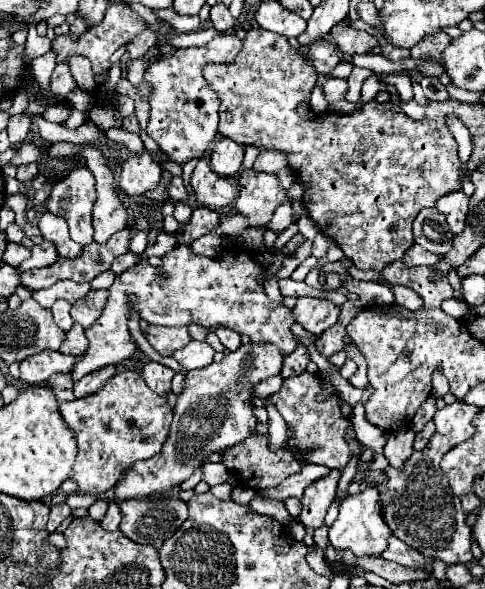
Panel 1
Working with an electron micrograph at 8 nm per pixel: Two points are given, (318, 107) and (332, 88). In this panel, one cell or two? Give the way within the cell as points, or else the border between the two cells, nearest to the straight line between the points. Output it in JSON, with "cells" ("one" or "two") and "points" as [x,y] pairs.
{"cells":"two","points":[[321,81],[323,84],[323,95],[325,95],[325,99],[327,99],[327,103],[329,103],[329,106]]}

